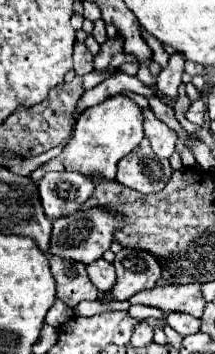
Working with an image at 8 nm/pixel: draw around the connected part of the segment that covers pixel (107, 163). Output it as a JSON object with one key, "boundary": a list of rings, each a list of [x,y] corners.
{"boundary":[[[119,92],[103,100],[101,104],[81,112],[81,116],[77,118],[73,136],[69,138],[63,152],[57,158],[39,166],[35,172],[31,172],[31,178],[39,182],[45,172],[67,170],[67,172],[79,172],[83,176],[91,176],[97,172],[97,174],[103,174],[107,180],[113,180],[117,172],[117,162],[123,156],[127,156],[143,140],[143,136],[145,136],[143,134],[143,110],[129,96]]]}

